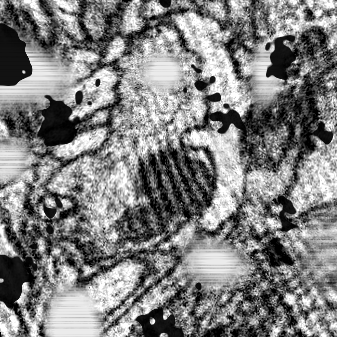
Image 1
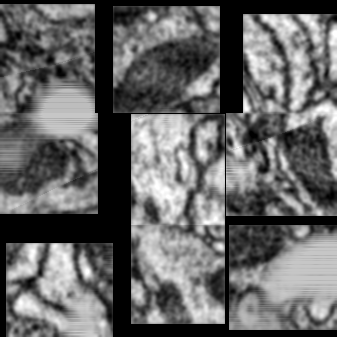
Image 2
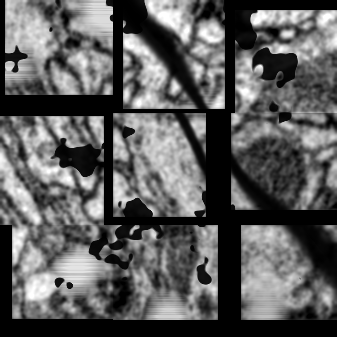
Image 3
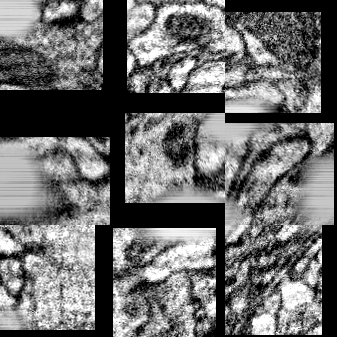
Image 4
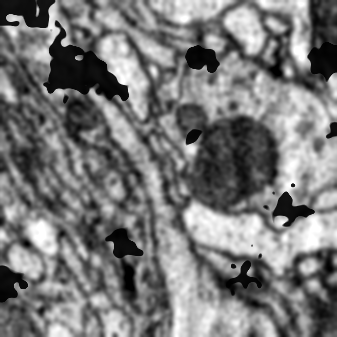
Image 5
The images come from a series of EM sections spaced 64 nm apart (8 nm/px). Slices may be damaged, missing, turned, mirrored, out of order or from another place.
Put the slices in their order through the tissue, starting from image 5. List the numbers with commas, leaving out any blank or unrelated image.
5, 1, 4, 3, 2

